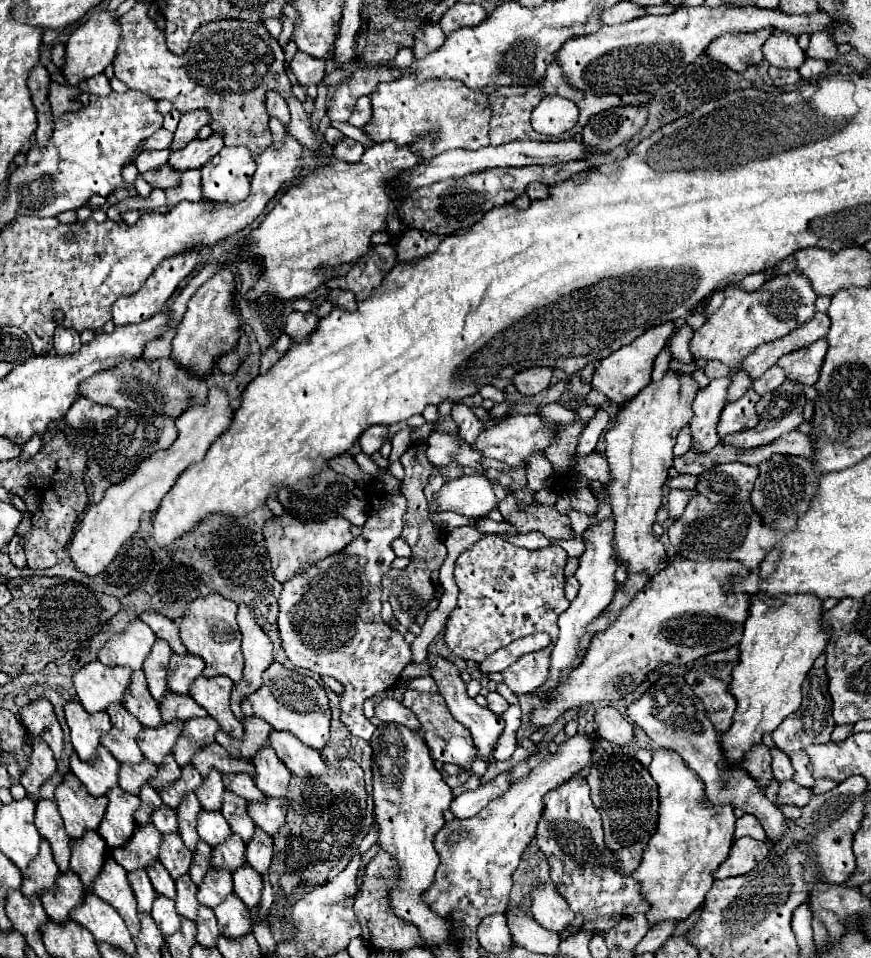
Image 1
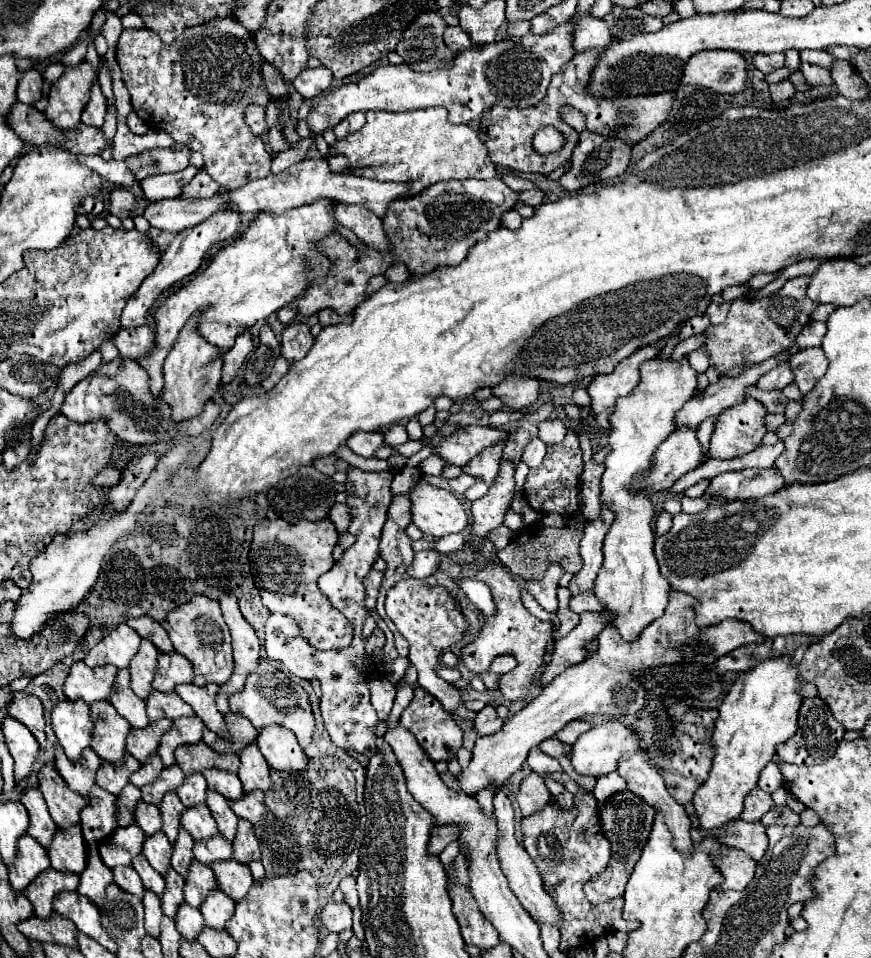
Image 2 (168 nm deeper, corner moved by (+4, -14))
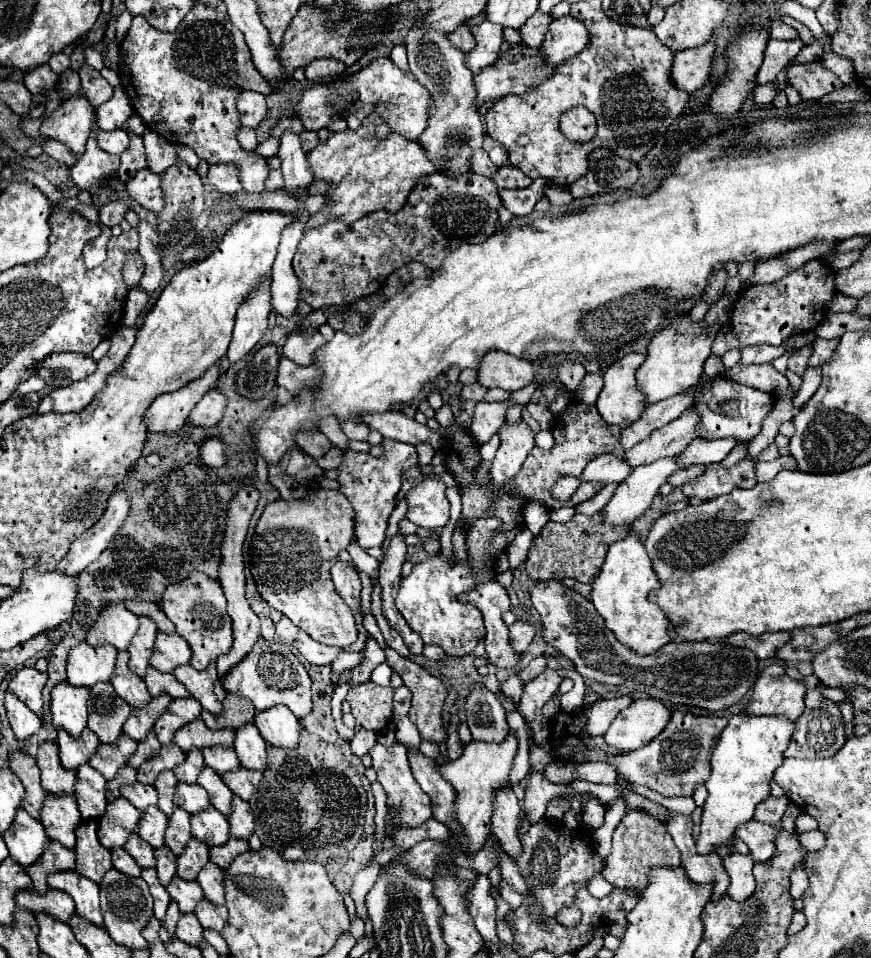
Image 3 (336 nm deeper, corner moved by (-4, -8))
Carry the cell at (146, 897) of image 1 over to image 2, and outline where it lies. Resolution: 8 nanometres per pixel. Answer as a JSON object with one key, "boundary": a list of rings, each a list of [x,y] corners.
{"boundary":[[[114,868],[114,882],[128,894],[136,896],[138,900],[144,900],[144,884],[140,876],[134,872],[134,868]]]}

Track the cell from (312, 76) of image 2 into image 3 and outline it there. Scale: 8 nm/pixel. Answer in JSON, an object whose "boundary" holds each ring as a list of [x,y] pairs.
{"boundary":[[[318,58],[304,68],[304,74],[310,82],[320,82],[324,78],[338,78],[346,70],[346,64],[334,58]]]}

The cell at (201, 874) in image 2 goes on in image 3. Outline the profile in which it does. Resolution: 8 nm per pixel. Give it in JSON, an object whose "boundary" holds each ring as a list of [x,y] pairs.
{"boundary":[[[190,838],[186,848],[182,850],[182,854],[176,856],[178,876],[184,880],[196,880],[200,866],[204,866],[208,860],[210,860],[208,846],[204,842],[198,842],[196,838]]]}

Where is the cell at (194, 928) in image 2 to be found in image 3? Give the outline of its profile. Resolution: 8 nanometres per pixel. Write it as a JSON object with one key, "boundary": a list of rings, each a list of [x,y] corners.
{"boundary":[[[180,876],[172,878],[172,882],[168,884],[168,894],[178,902],[180,912],[194,912],[196,904],[204,898],[204,892],[200,890],[198,882],[190,882],[190,880],[182,880]]]}

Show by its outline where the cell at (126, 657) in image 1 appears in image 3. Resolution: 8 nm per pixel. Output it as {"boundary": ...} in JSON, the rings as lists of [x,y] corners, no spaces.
{"boundary":[[[110,602],[100,610],[98,620],[86,632],[86,642],[92,646],[112,644],[118,650],[126,650],[136,630],[138,630],[138,616],[126,610],[122,602],[120,604]]]}

